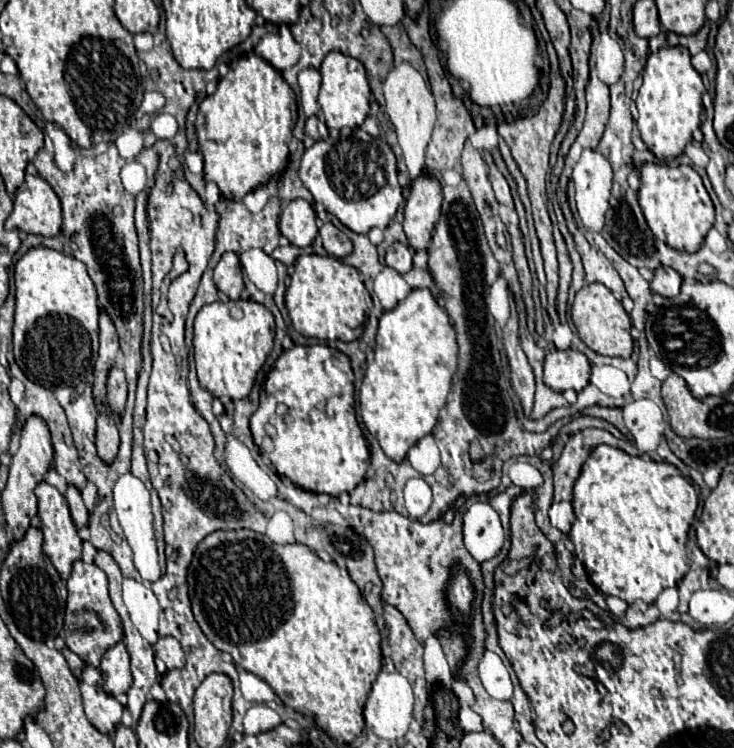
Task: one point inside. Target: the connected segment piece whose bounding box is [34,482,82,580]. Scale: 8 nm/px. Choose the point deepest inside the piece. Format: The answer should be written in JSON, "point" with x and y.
{"point":[62,544]}

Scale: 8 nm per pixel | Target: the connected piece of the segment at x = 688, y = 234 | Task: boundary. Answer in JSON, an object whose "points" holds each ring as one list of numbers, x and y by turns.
{"points":[[644,164,640,168,640,190,638,190,638,202,642,206,642,212,646,216,646,222,654,236,664,240,668,246,680,252,696,252,708,234,708,230,714,226,714,204,702,184,702,178,692,166,668,166,668,164]]}

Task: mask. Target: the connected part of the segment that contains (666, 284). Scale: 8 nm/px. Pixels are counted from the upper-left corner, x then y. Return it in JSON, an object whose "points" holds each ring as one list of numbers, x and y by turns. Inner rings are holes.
{"points":[[660,266,654,270,654,278,650,280,650,288,652,292,664,296,664,298,674,298,680,292,680,284,682,278,676,270,668,268,668,266]]}

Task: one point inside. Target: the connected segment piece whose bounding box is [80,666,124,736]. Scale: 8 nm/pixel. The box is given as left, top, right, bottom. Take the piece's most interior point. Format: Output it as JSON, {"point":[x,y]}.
{"point":[103,711]}

